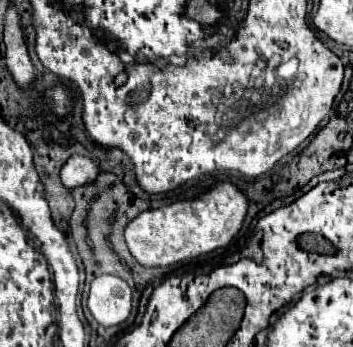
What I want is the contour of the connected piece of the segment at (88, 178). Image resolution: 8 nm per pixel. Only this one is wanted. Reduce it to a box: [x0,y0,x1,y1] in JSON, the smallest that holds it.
[61,154,99,190]

